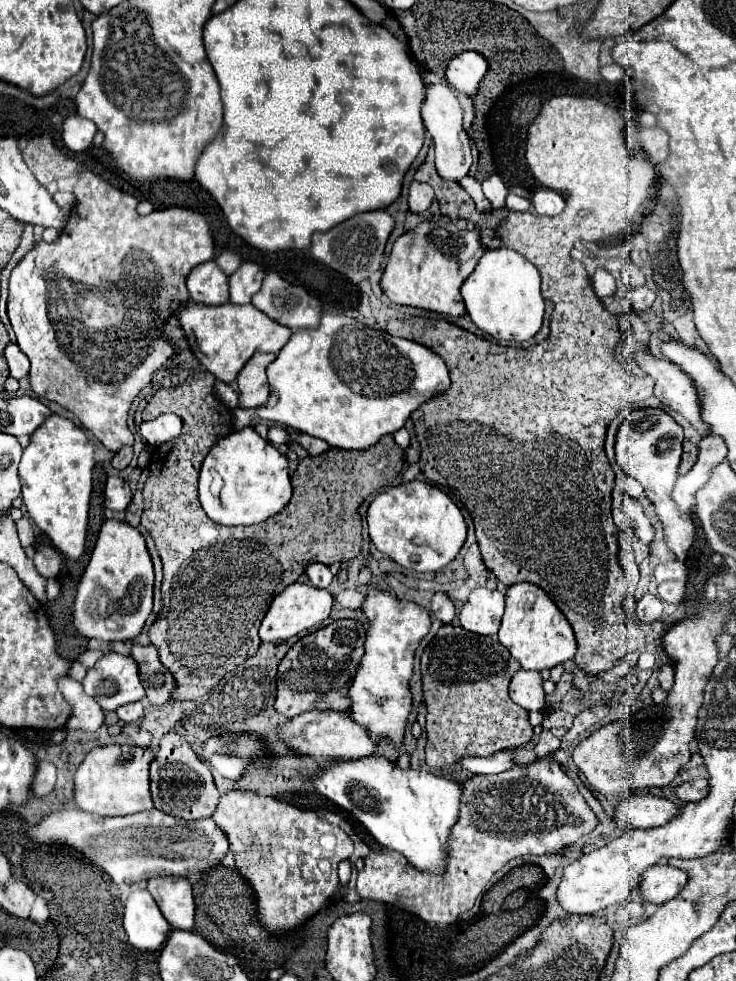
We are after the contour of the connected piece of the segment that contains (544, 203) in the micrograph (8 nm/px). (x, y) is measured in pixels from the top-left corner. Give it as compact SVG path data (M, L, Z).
M539 189L531 197L533 211L539 215L559 215L565 207L565 201L559 193L549 191L549 189Z

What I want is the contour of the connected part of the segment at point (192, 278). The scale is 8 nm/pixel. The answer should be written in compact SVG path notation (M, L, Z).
M207 261L191 269L187 275L187 289L193 301L205 305L223 305L229 301L227 275L215 261Z

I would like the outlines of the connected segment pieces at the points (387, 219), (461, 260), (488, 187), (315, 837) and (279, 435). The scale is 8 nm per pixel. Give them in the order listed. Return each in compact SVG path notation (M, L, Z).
M387 211L361 213L361 215L355 215L355 217L339 223L337 227L333 227L325 233L315 233L311 253L317 261L325 263L333 271L343 273L349 281L353 281L357 285L359 281L369 279L381 267L385 245L387 245L387 239L389 239L393 227L395 227L395 221Z
M425 221L417 229L403 233L395 241L381 277L381 289L397 305L461 317L465 315L465 303L459 289L463 281L473 273L483 251L485 249L479 241L477 229L459 231L459 237L445 237L443 223Z
M491 175L489 179L483 181L483 193L491 203L491 211L495 209L503 209L505 207L505 195L507 195L507 187L501 181L501 177Z
M229 791L221 795L213 819L227 833L237 861L235 867L249 881L257 899L259 921L267 931L289 931L331 903L333 893L339 889L337 865L353 855L353 841L341 827L323 821L313 811L301 811L289 803L251 791Z
M271 427L269 429L269 441L273 443L273 445L279 445L283 443L290 443L291 439L289 437L291 433L285 429L285 427Z

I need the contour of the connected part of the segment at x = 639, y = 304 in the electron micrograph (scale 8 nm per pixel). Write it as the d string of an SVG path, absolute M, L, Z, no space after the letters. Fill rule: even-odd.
M647 285L631 287L631 289L627 289L627 299L631 299L631 303L637 311L647 311L655 301L655 293Z

